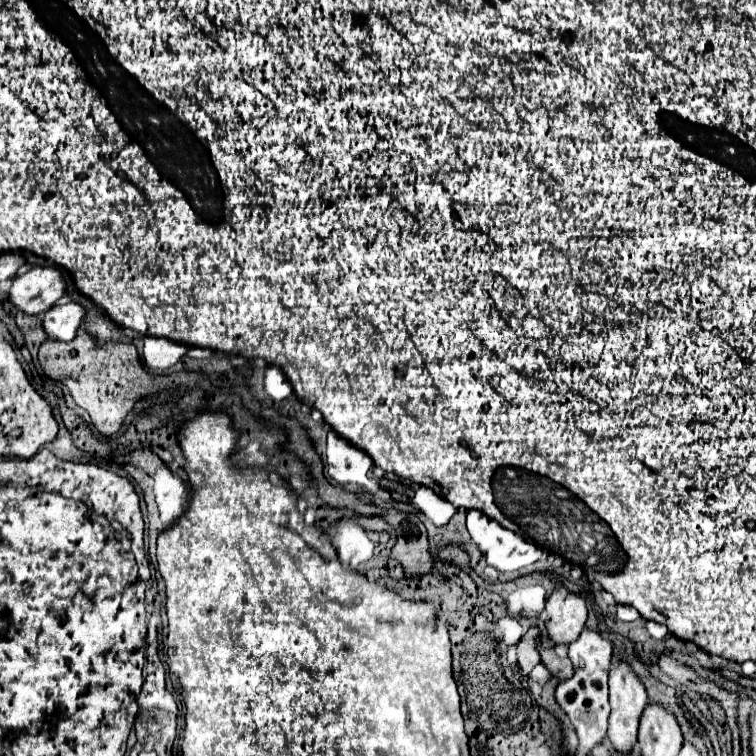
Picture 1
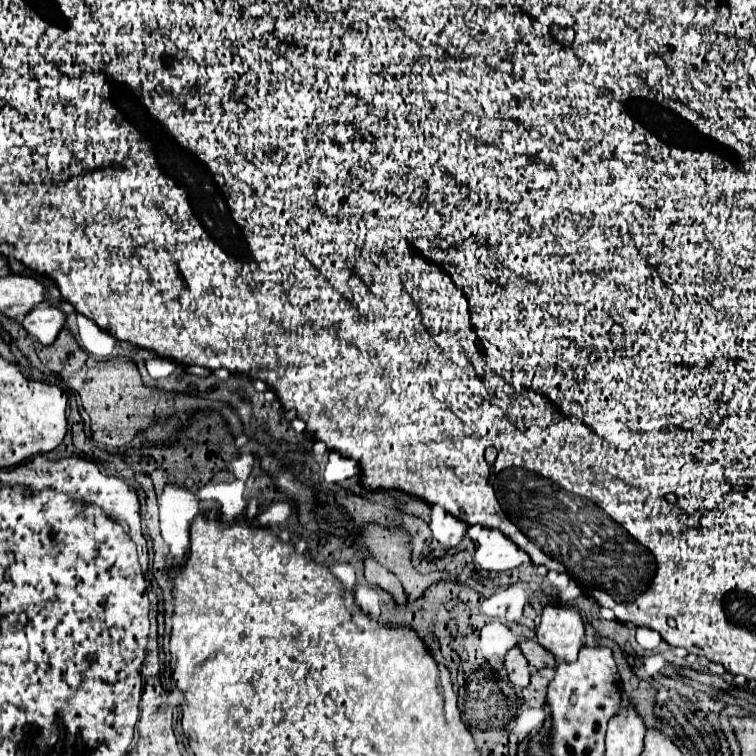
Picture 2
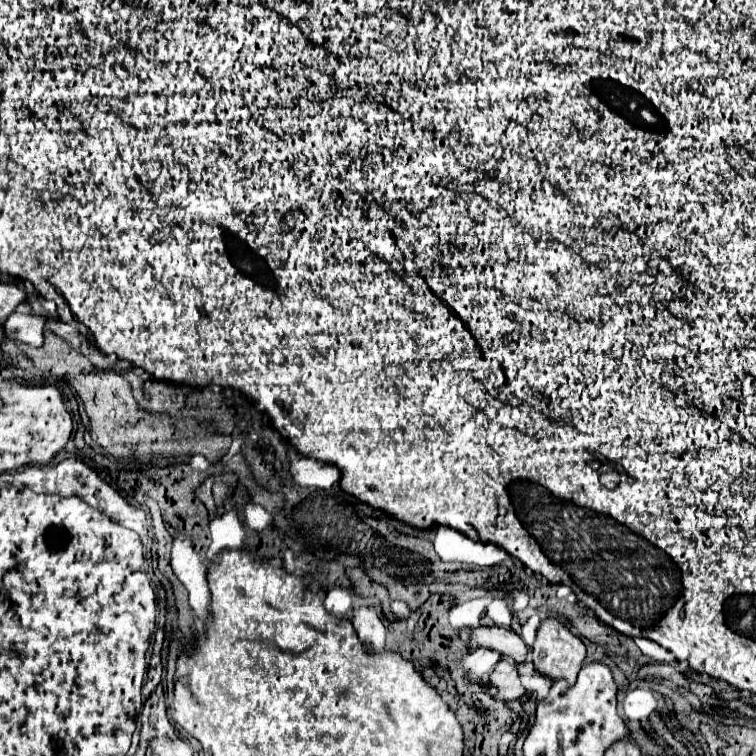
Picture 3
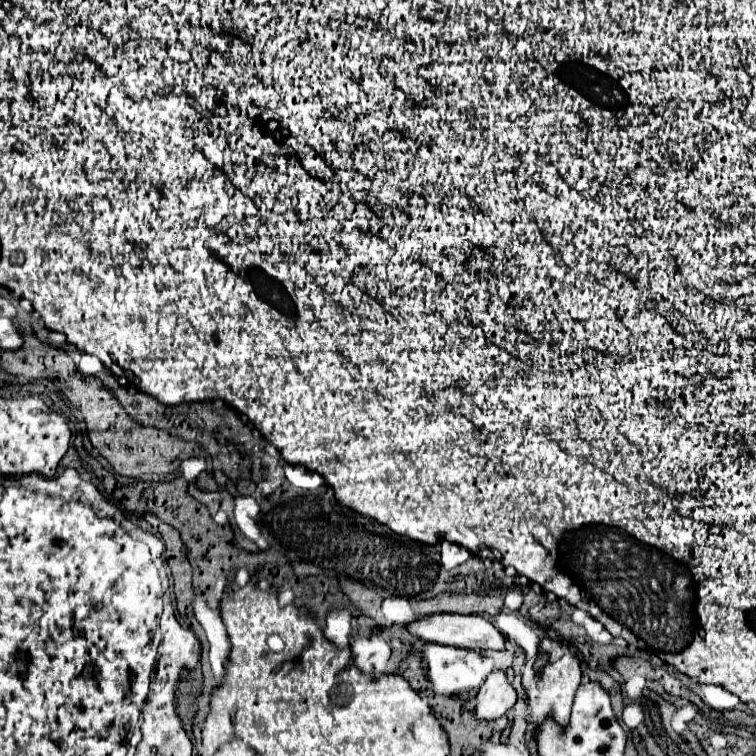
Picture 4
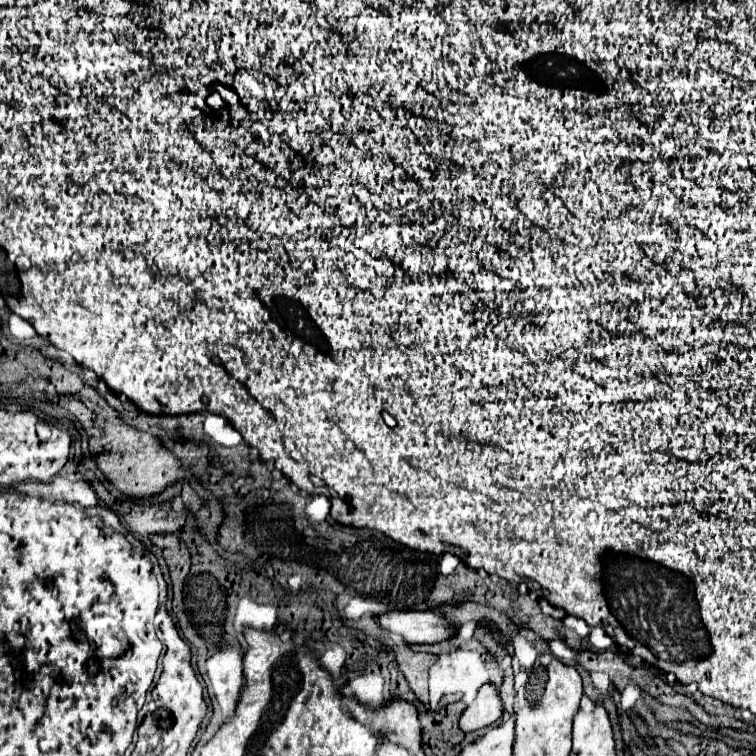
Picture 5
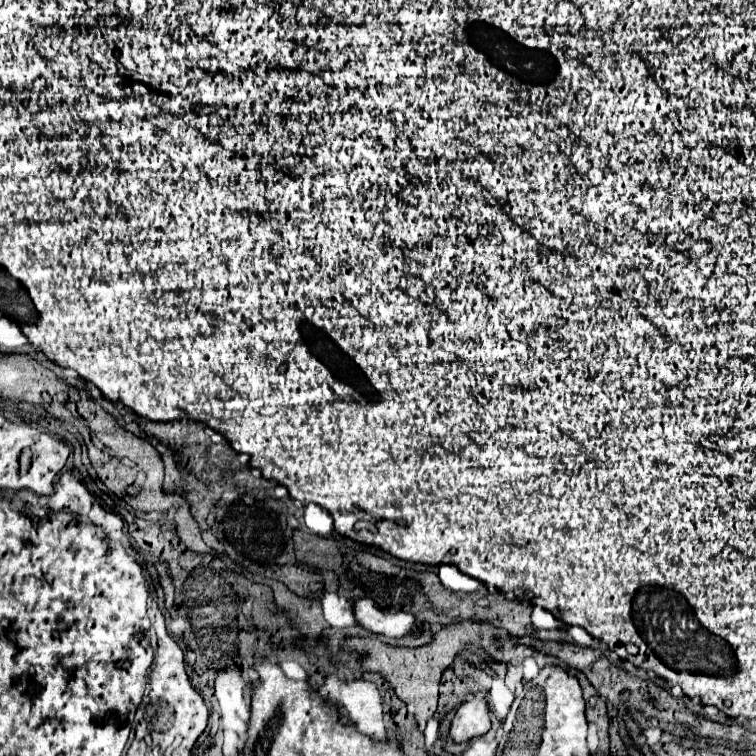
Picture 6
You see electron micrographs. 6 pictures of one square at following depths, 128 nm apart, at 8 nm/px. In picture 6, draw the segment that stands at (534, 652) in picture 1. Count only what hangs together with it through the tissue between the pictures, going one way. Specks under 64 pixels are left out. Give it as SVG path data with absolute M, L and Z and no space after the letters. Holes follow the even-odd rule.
M472 698L468 702L462 702L460 708L456 710L454 720L450 724L450 738L456 744L462 744L486 734L488 730L490 730L490 716L486 700Z

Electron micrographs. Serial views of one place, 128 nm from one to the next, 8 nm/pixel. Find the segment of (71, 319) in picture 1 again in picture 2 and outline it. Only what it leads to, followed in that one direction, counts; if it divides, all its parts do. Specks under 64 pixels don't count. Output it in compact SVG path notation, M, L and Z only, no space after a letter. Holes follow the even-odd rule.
M44 306L28 312L28 316L24 316L20 324L42 346L48 346L64 328L64 314L54 306Z

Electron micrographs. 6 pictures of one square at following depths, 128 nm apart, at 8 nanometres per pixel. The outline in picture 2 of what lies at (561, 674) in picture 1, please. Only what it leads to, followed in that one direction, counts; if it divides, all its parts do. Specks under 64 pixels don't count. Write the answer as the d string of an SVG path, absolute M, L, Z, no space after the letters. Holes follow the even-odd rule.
M522 640L522 642L518 644L518 648L524 652L524 656L526 656L526 660L528 660L528 664L530 664L532 668L556 666L554 656L552 656L548 650L540 648L540 644L538 644L538 642L532 642L532 640Z

